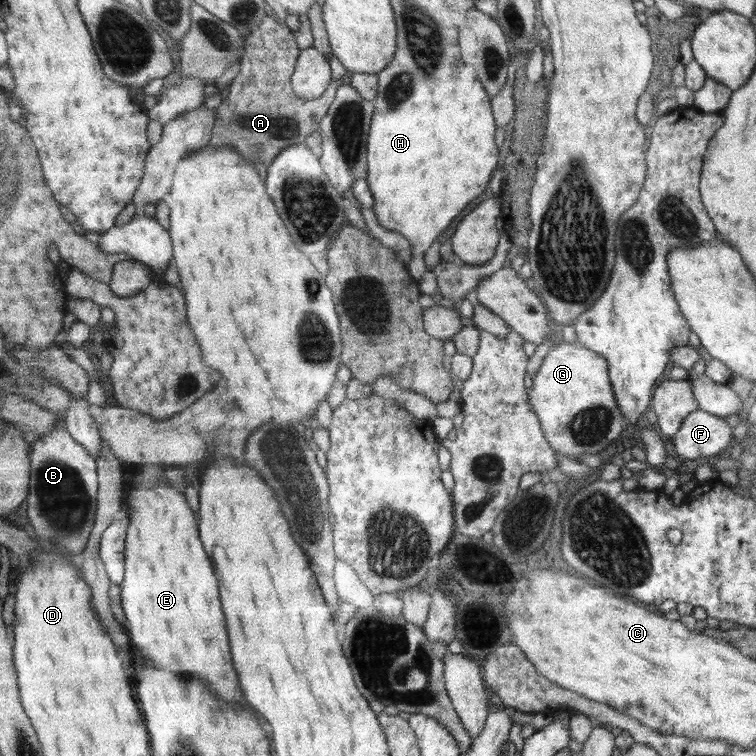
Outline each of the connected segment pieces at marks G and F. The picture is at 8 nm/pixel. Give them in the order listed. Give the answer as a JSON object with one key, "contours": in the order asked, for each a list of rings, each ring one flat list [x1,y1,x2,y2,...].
{"contours":[[[556,339,546,352,543,362,532,378,533,387,526,389,530,400,530,411,538,418,541,434,555,454,575,461,581,454,598,453,615,440,625,429,622,412,615,402,607,375,607,364,596,352,577,343,565,343]],[[694,410,683,417,677,433,671,437,680,460,717,456,730,443,733,428,721,417]]]}

